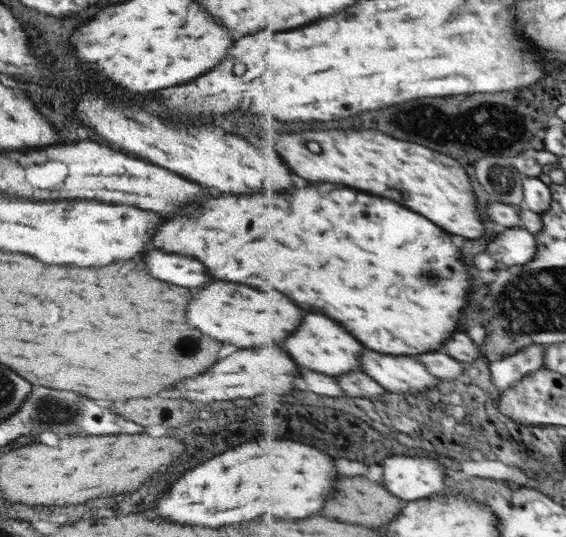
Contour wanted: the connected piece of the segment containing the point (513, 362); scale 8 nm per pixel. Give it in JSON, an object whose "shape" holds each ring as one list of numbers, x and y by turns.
{"shape":[[531,345,504,359,491,359,489,371,493,383,504,391,519,383,523,377,537,372,545,365,547,348,547,345]]}

